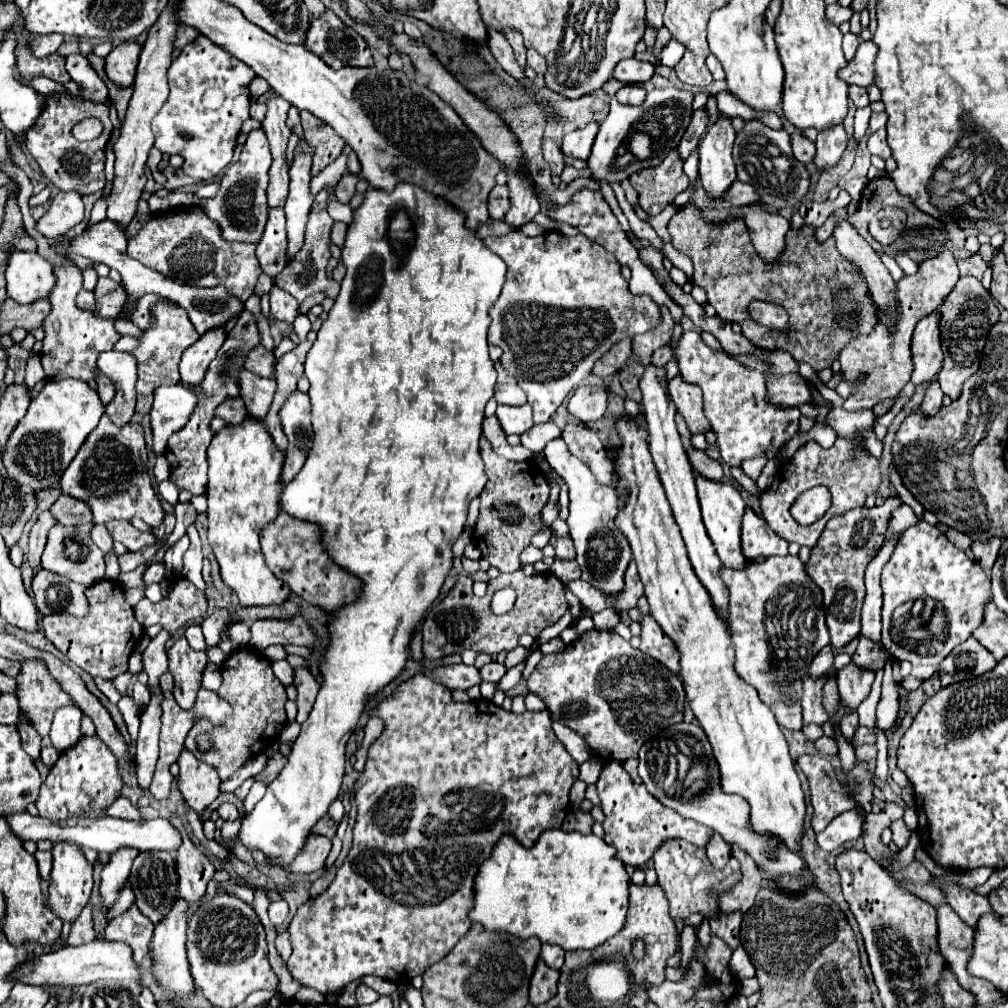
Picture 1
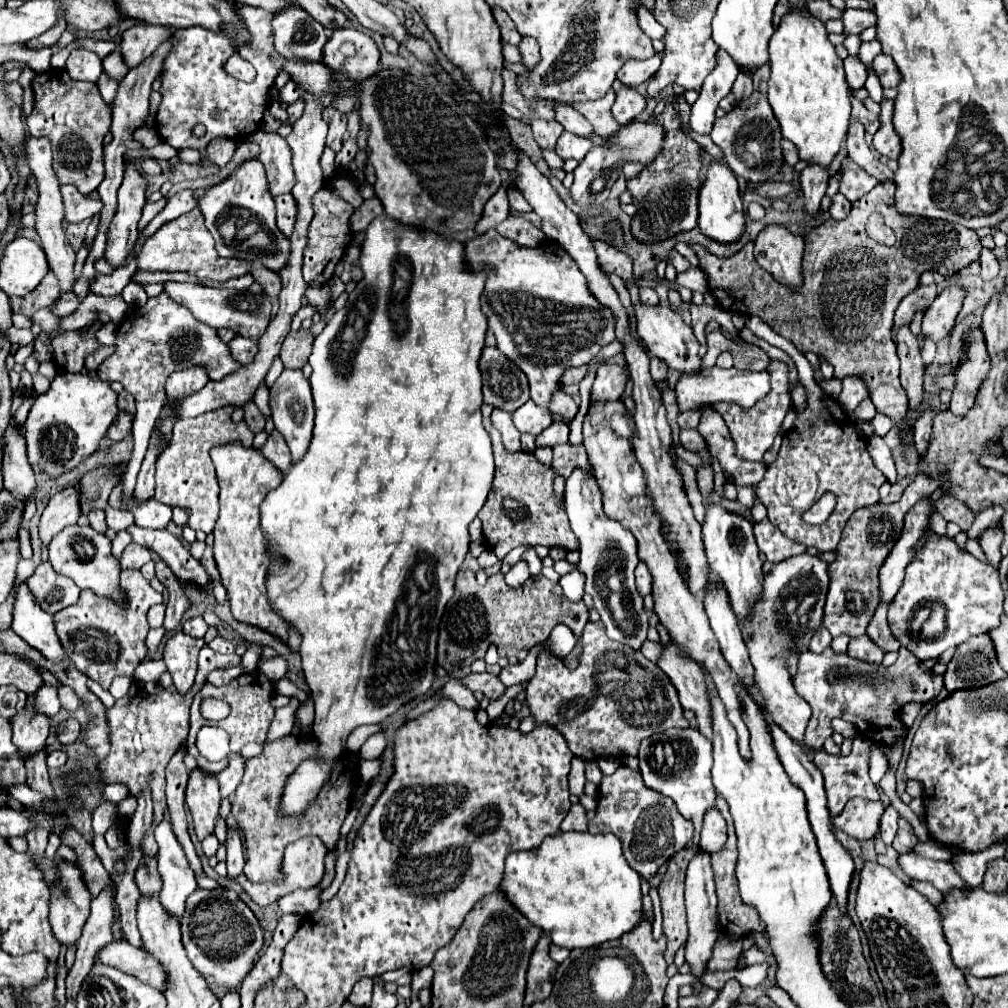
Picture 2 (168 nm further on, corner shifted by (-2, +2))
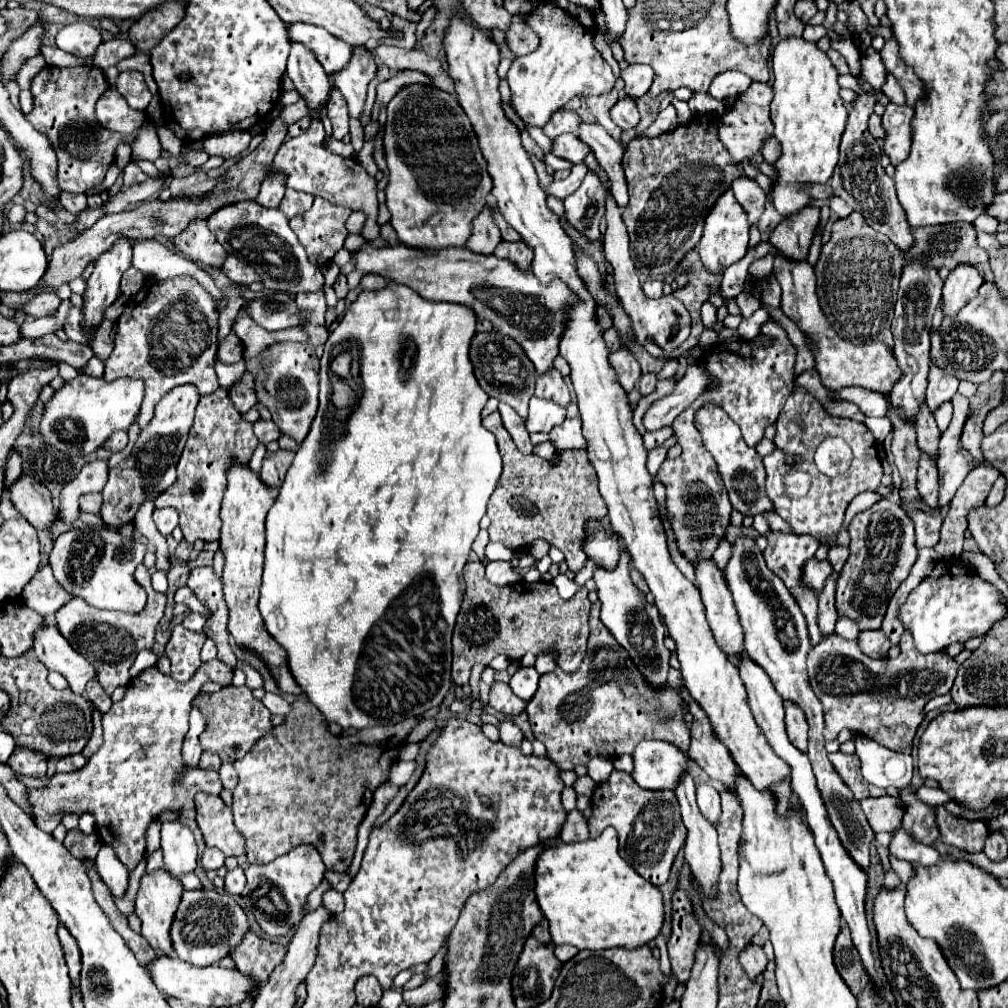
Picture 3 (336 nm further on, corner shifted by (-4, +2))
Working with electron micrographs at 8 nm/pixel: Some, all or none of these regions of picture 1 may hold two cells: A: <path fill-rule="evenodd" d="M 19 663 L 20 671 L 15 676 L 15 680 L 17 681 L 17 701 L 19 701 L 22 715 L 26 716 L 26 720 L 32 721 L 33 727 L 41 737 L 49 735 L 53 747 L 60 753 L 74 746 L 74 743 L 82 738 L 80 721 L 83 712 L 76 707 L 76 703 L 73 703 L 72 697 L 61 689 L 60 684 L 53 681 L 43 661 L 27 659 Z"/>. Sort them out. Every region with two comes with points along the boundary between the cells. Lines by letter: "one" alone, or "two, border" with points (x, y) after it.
A: two, border (75, 707), (63, 706), (54, 714), (49, 734)

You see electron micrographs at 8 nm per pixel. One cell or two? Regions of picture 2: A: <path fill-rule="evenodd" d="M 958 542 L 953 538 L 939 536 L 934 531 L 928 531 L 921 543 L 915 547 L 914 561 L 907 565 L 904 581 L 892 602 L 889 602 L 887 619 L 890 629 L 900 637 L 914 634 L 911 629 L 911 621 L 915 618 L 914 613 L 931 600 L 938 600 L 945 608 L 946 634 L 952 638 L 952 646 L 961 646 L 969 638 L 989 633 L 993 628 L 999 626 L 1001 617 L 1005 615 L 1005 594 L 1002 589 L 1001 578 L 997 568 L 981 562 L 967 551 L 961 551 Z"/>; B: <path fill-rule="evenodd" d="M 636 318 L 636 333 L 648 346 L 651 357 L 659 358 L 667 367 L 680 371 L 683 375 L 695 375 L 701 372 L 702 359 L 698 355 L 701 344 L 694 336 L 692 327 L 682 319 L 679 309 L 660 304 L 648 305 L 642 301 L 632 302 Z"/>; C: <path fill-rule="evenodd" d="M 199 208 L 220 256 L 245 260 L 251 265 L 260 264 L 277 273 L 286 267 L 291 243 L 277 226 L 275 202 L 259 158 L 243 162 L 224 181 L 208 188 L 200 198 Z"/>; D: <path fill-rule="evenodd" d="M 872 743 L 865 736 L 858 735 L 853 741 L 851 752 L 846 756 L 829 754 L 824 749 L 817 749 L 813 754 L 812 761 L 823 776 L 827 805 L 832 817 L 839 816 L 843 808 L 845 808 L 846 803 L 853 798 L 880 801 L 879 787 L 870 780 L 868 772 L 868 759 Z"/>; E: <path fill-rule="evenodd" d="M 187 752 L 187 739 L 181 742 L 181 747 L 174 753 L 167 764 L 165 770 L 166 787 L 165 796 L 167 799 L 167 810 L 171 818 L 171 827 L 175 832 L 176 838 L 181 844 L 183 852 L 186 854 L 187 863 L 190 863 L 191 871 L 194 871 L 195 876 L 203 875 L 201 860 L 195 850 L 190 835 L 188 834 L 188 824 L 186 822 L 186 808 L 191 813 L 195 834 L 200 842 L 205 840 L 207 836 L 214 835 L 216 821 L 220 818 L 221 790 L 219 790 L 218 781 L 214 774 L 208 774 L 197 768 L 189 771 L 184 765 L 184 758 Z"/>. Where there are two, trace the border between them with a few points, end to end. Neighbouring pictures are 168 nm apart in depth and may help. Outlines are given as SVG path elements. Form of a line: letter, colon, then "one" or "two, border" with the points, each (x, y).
A: one
B: one
C: one
D: one
E: two, border (191, 772), (184, 792), (184, 804), (186, 807)

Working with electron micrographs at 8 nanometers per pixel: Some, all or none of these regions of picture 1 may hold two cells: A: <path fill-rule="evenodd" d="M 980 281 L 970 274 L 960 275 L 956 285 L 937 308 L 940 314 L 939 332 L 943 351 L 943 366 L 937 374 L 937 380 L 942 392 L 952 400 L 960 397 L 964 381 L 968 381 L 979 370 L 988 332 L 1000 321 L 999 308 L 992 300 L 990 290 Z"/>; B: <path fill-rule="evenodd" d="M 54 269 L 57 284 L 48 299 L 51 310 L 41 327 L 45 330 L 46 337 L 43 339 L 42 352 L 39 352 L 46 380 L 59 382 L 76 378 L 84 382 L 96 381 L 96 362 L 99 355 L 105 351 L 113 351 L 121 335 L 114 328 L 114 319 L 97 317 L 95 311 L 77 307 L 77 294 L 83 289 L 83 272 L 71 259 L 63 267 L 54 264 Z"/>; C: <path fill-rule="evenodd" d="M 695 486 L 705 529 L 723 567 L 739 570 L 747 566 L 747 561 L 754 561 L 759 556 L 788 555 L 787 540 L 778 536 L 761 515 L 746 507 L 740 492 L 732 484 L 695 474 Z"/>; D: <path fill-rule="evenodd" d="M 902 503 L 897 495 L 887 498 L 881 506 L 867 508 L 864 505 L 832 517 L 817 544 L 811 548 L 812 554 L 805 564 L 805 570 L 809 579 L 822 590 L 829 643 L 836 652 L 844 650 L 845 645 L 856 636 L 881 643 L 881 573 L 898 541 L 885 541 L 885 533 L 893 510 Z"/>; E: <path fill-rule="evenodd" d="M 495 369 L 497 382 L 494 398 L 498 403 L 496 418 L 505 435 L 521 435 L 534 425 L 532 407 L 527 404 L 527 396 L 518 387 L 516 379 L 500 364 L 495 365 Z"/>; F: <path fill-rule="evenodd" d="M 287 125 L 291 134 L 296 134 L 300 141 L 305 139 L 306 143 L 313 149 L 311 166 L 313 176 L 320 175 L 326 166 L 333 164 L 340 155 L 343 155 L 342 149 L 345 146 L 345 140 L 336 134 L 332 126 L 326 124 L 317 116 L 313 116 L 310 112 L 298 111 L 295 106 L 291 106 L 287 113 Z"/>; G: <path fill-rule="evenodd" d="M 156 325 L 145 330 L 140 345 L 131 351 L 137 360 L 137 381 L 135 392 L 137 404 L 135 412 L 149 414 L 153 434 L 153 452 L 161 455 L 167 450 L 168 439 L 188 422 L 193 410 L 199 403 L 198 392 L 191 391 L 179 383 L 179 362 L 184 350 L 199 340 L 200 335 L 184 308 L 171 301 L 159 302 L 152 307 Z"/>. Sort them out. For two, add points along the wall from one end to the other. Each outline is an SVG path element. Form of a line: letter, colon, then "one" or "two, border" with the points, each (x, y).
A: one
B: one
C: two, border (746, 507), (740, 521), (739, 537), (740, 551), (747, 560)
D: two, border (885, 541), (864, 570), (864, 597), (860, 608), (860, 635)
E: two, border (526, 404), (514, 406), (500, 403), (498, 405)
F: two, border (300, 111), (298, 115), (304, 138)
G: two, border (178, 383), (163, 384), (152, 394), (149, 413)

